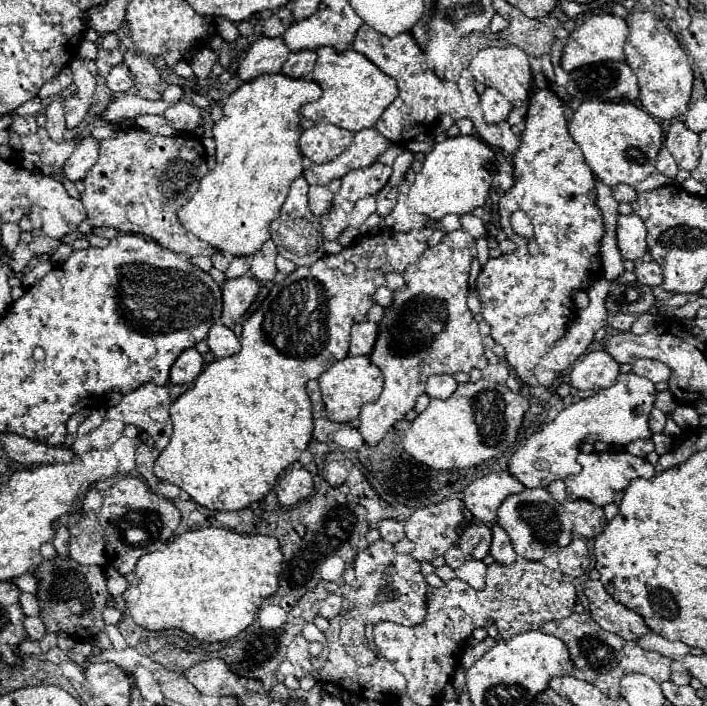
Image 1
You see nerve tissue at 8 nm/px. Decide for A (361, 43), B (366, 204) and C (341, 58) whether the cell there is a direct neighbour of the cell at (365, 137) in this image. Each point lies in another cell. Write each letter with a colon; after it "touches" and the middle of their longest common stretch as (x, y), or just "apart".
A: touches (381, 134)
B: apart
C: touches (363, 128)

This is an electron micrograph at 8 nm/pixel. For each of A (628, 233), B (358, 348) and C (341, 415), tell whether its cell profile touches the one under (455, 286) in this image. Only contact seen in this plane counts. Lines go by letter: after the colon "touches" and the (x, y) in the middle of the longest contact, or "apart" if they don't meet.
A: apart
B: touches (374, 341)
C: touches (381, 388)

